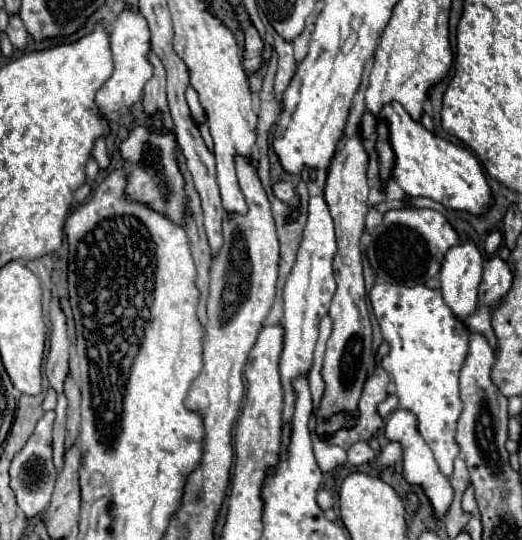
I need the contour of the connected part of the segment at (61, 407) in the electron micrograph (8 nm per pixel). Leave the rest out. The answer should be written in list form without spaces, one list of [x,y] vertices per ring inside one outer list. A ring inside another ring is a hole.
[[[58,396],[56,420],[54,420],[54,468],[62,470],[64,464],[64,430],[66,430],[66,398]]]

